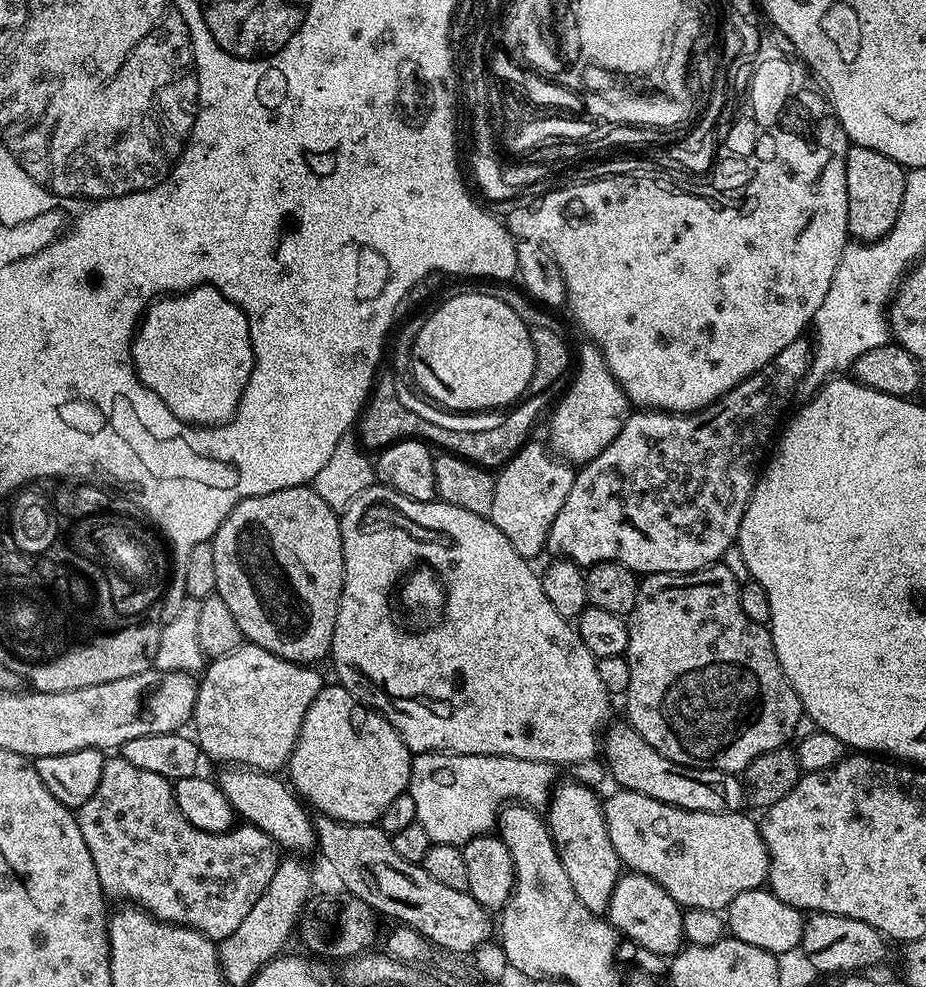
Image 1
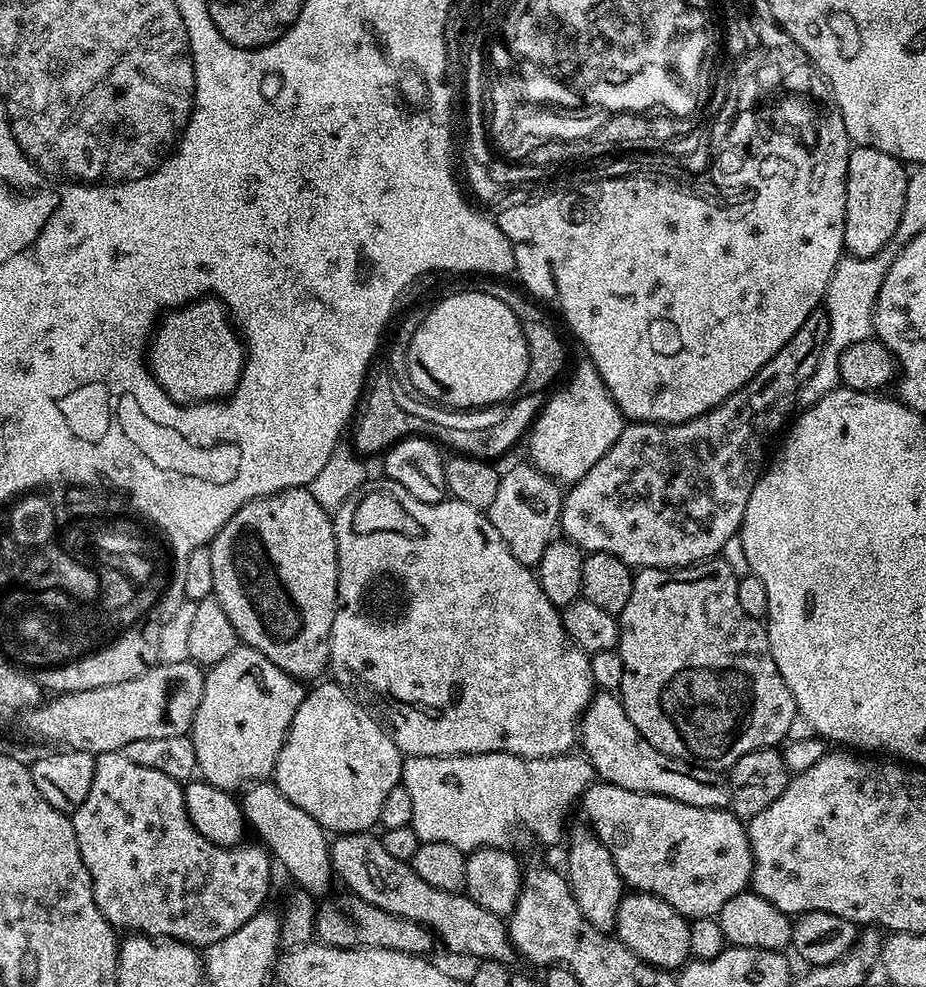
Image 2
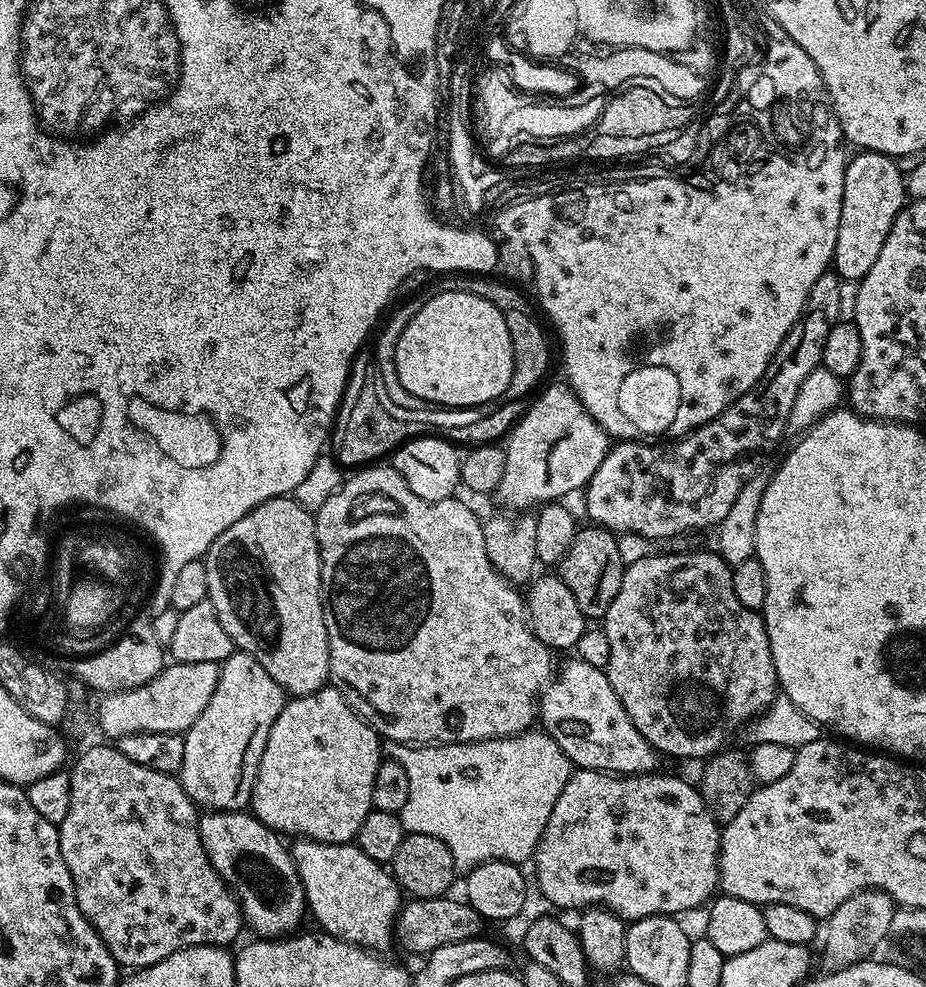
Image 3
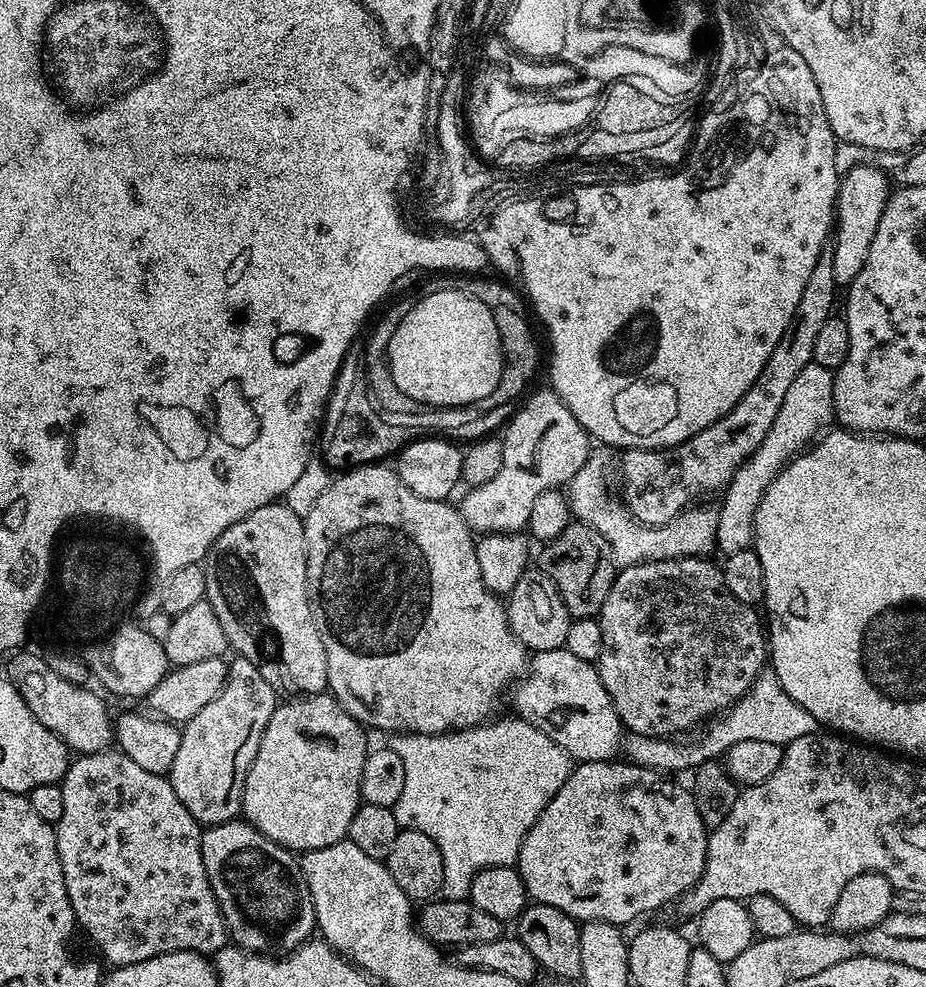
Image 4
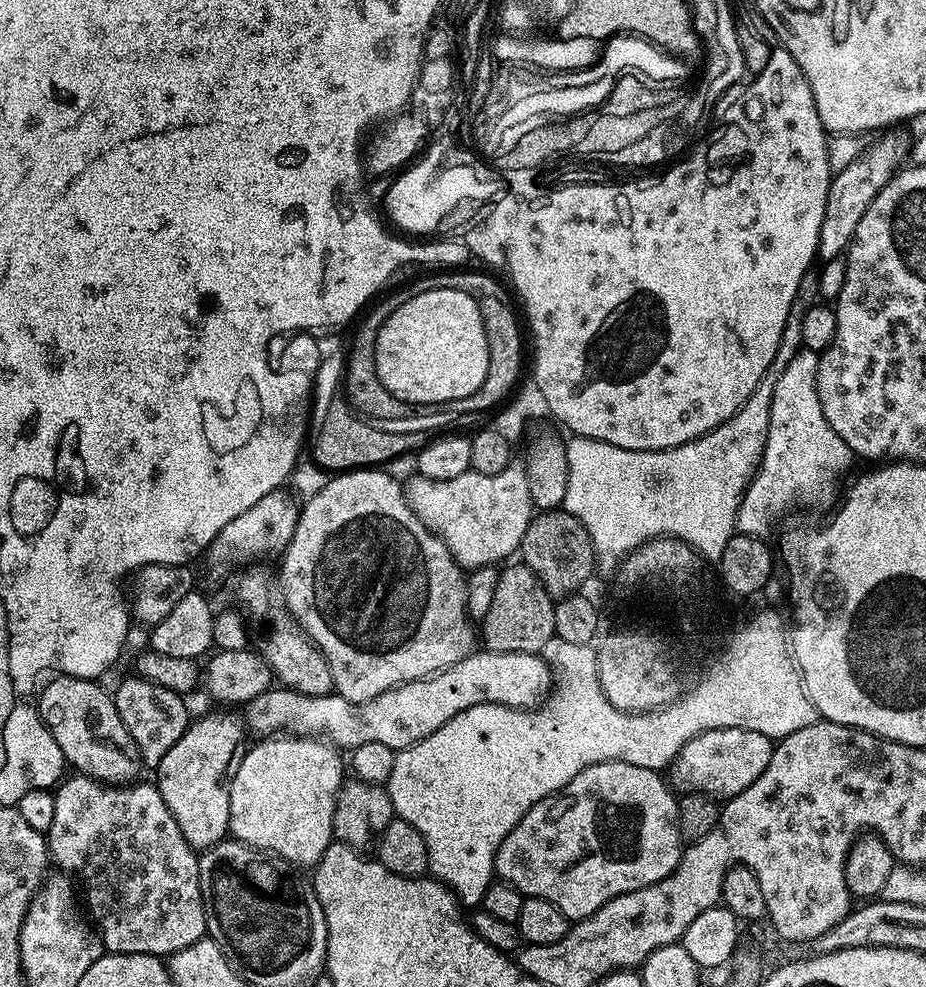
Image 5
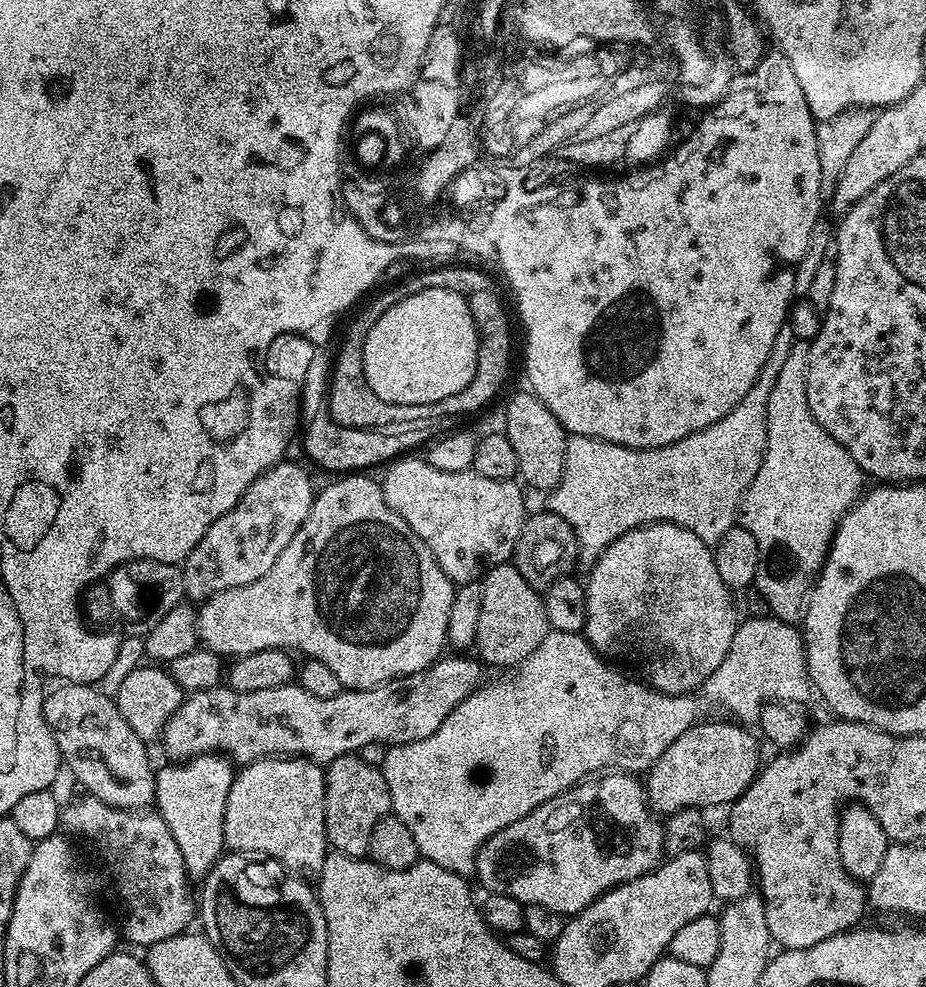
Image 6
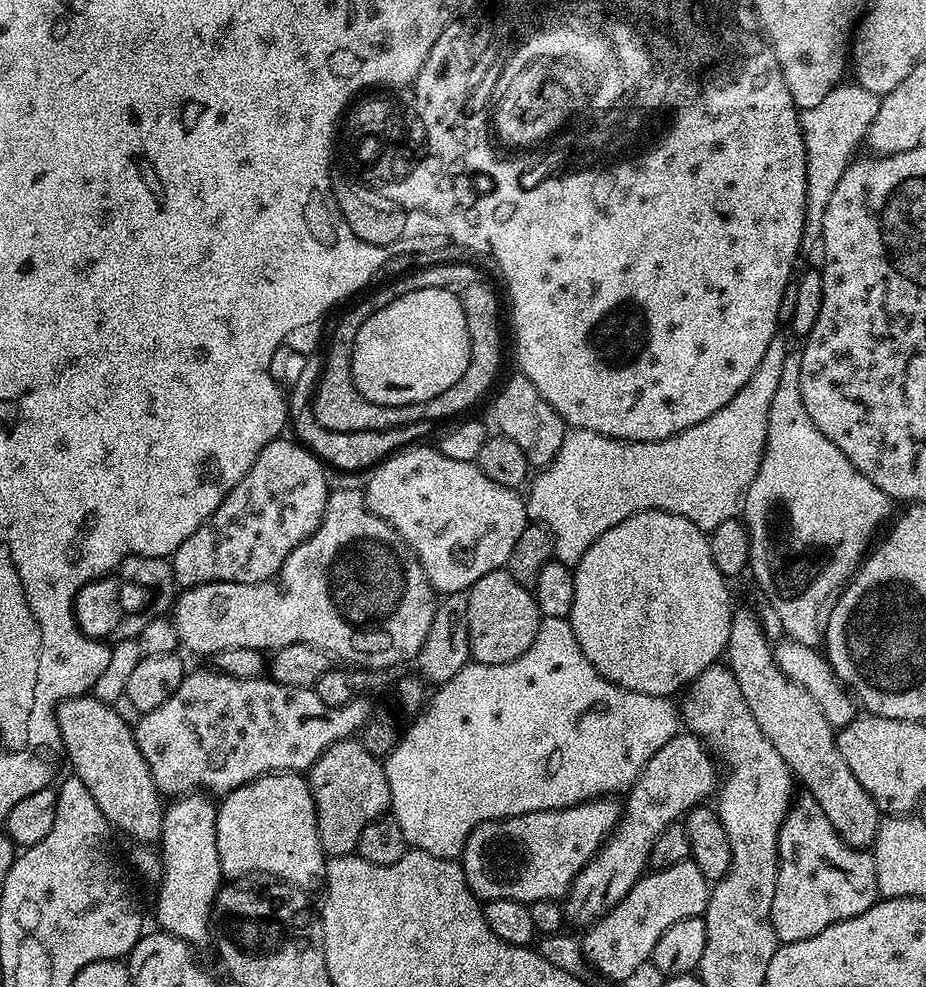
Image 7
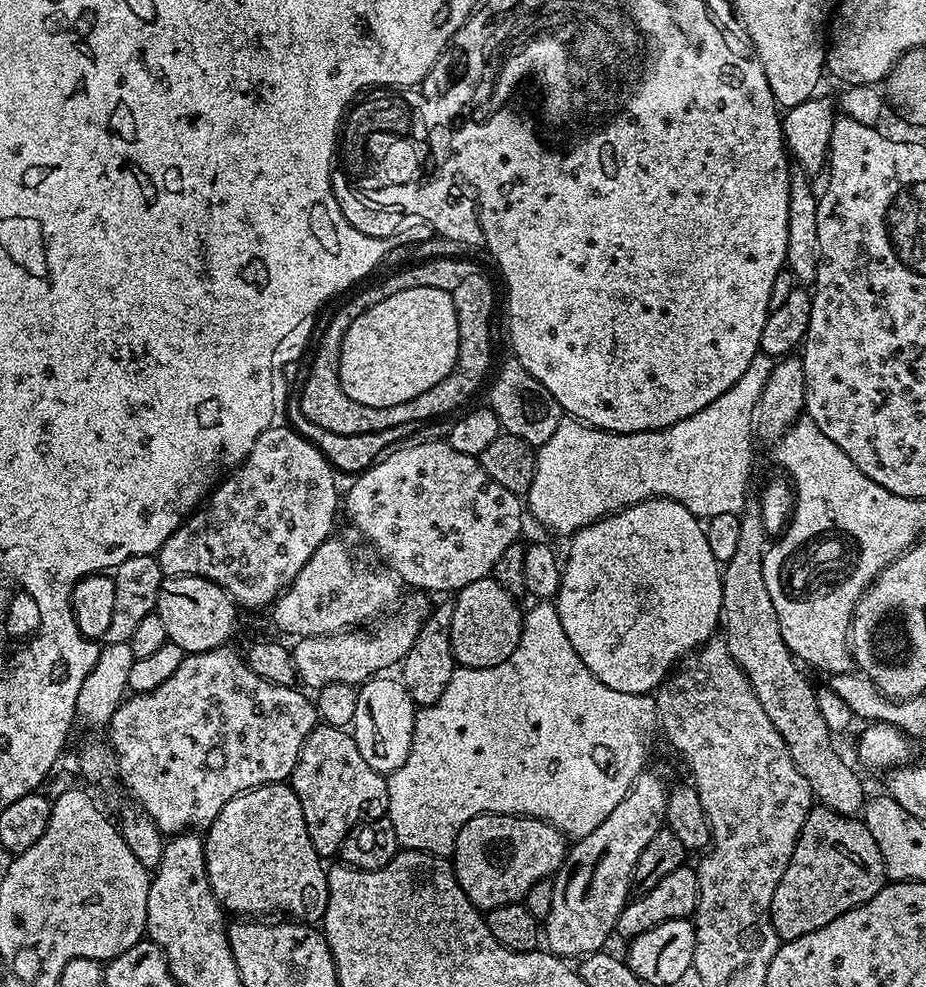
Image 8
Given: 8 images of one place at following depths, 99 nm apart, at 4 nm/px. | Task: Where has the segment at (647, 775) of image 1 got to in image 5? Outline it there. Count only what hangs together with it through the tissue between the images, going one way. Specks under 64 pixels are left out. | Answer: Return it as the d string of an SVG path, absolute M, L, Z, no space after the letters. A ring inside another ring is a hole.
M480 650L426 680L403 684L401 688L384 692L378 698L362 704L352 704L335 694L307 696L276 686L250 701L246 720L260 734L295 730L300 734L325 734L346 750L356 749L366 742L380 742L399 750L414 746L422 738L434 734L434 730L470 706L501 704L507 708L536 710L552 688L552 676L554 680L553 669L543 655Z

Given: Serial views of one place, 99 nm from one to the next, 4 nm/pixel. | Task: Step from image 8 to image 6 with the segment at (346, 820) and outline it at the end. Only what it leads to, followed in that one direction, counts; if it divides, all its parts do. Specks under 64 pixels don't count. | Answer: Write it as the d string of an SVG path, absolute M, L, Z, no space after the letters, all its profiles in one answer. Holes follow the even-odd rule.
M360 754L334 758L324 773L324 833L329 849L357 858L367 857L370 834L374 826L392 810L390 790L383 771L377 765L364 761Z

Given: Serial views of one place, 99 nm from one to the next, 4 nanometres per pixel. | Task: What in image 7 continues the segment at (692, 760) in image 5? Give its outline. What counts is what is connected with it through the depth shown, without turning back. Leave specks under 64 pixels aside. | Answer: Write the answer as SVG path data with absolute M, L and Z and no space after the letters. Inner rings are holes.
M677 734L674 738L670 738L670 742L666 742L666 746L662 746L662 750L658 750L658 754L654 754L646 762L646 766L638 773L636 780L630 787L627 789L626 795L628 795L628 801L623 801L622 804L622 815L620 817L620 823L616 825L614 831L609 835L608 839L601 844L600 848L597 850L595 856L592 857L592 860L588 865L581 870L581 872L576 875L574 882L570 886L566 899L563 901L562 907L564 909L565 917L569 921L572 920L576 924L584 924L583 926L591 925L593 922L600 919L604 915L606 909L613 908L618 901L622 898L626 898L626 894L637 882L640 881L641 876L645 875L646 865L648 864L648 855L650 850L654 846L654 842L658 838L658 834L662 834L662 830L666 830L671 824L677 823L691 808L699 808L705 803L704 800L708 795L711 797L713 793L717 791L718 788L718 772L716 776L716 768L718 769L717 761L714 759L711 751L706 747L703 740L699 740L697 736L691 734Z

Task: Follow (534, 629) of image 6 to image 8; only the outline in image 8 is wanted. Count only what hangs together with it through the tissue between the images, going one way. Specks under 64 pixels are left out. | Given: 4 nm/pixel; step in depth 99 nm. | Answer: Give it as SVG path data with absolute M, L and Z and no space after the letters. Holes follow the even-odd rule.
M491 576L478 578L478 582L470 582L470 586L460 589L454 596L454 618L450 622L450 646L452 657L461 668L489 668L498 666L498 662L506 662L510 654L518 646L518 638L524 629L524 612L519 608L517 597L512 596L497 580Z

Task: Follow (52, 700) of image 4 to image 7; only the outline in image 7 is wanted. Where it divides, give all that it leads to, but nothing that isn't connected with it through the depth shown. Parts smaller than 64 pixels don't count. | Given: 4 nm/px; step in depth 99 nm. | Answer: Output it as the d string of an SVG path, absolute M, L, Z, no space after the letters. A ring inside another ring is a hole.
M85 694L83 696L71 696L68 700L63 700L61 704L56 708L56 721L58 722L58 730L60 731L60 740L64 743L63 755L72 763L71 771L78 777L81 782L86 786L86 790L90 790L90 794L94 794L94 802L98 802L98 810L102 810L102 814L108 820L108 823L112 825L113 829L117 833L125 832L130 839L136 840L132 842L139 842L144 846L152 846L160 839L160 831L162 830L162 822L164 821L165 805L162 803L162 797L156 788L156 783L152 777L152 771L150 770L146 758L142 758L142 750L138 750L138 742L136 741L136 733L131 723L127 724L122 717L116 713L117 709L111 704L104 704L101 700L96 699L95 695Z

